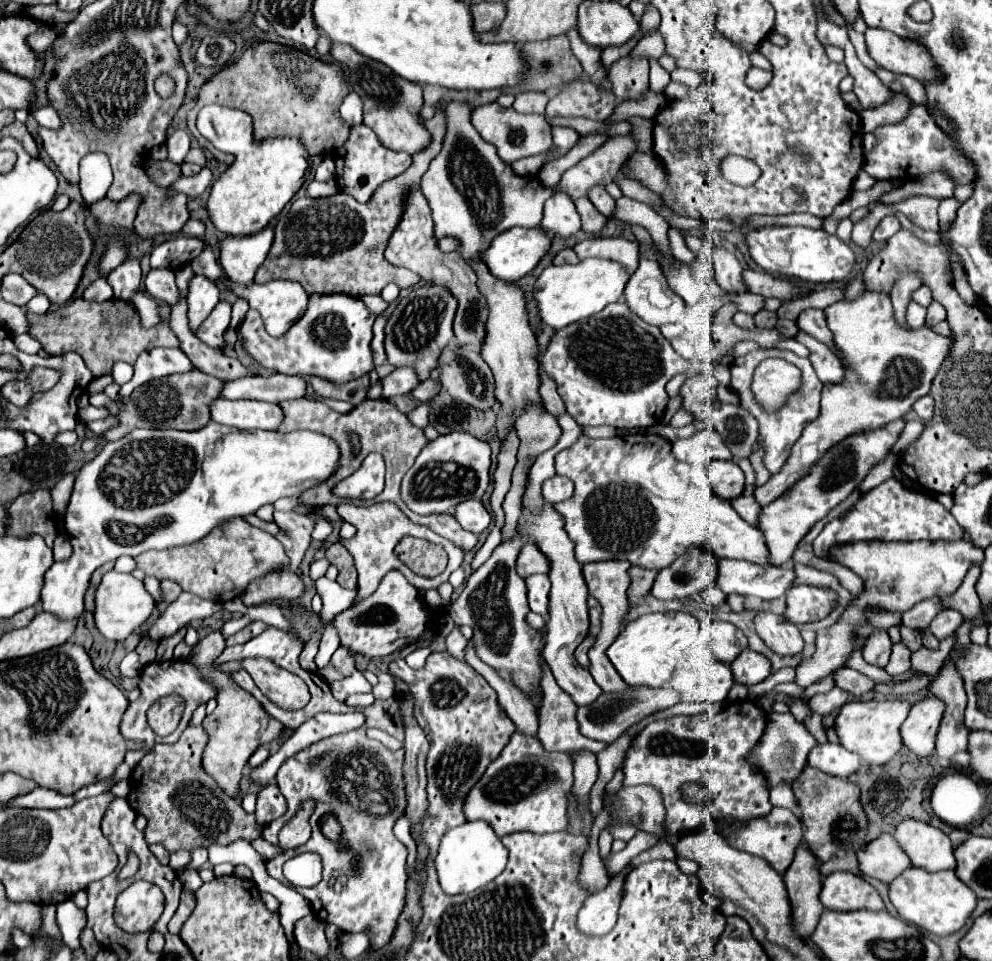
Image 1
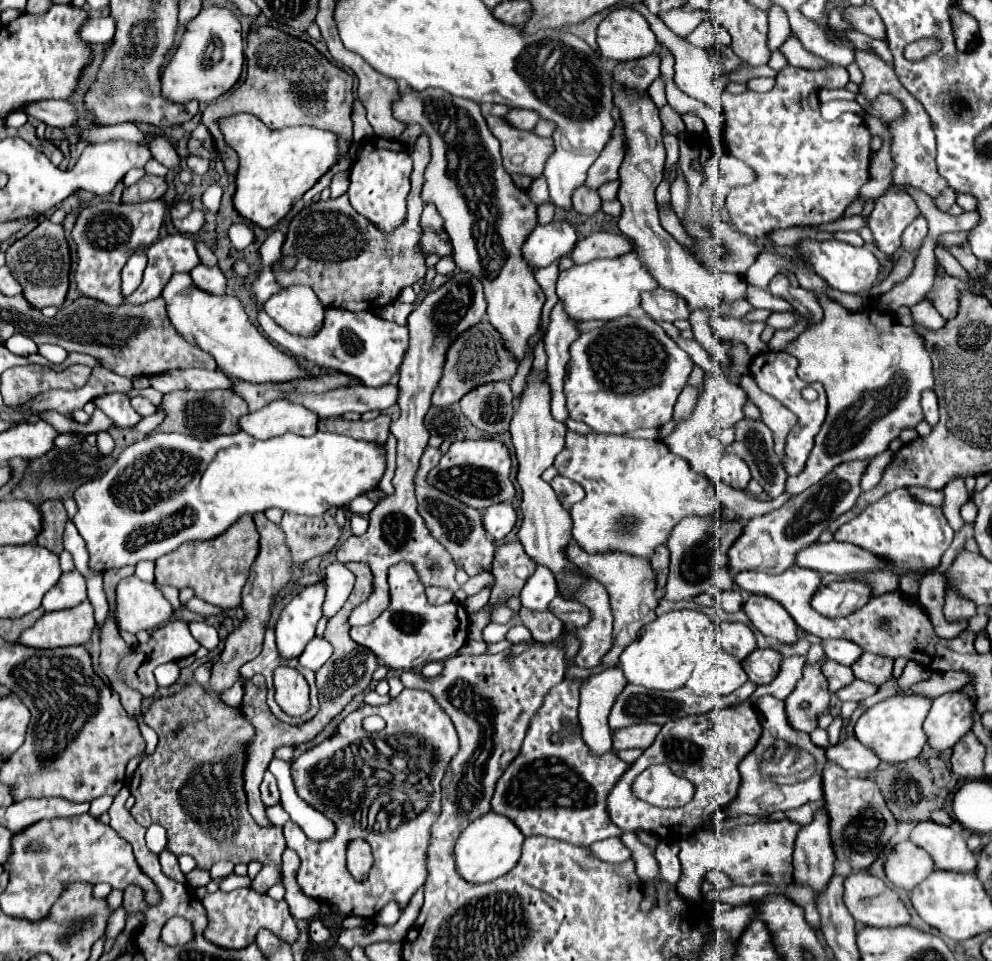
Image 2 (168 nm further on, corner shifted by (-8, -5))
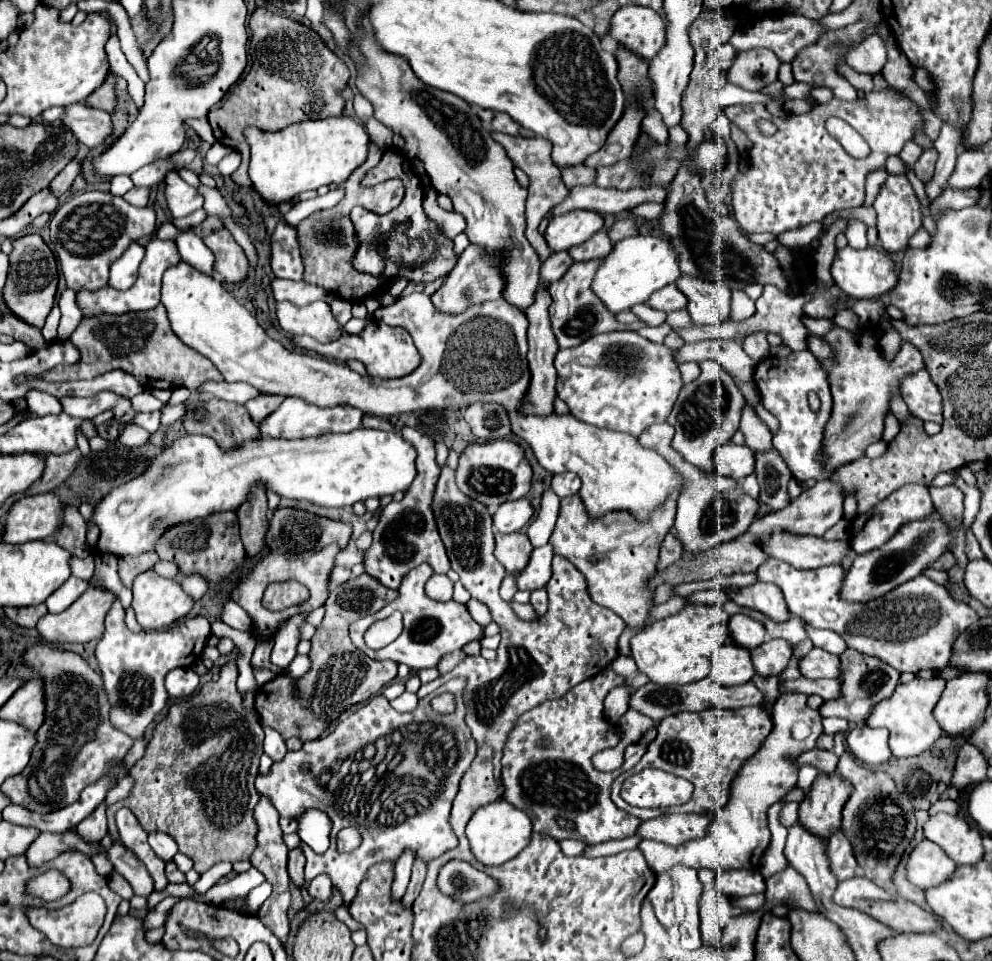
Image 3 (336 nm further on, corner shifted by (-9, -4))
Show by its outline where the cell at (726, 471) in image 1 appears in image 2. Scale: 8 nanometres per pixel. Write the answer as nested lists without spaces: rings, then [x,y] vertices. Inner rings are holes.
[[[724,453],[724,457],[720,457],[718,465],[720,465],[718,469],[722,471],[724,483],[728,483],[736,489],[746,489],[748,481],[752,479],[750,469],[736,453]]]

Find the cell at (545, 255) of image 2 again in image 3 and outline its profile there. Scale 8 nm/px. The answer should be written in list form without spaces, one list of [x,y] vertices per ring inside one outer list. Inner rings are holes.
[[[571,210],[567,214],[555,216],[543,232],[543,238],[553,252],[561,252],[583,244],[597,230],[601,230],[601,226],[603,218],[597,212]]]

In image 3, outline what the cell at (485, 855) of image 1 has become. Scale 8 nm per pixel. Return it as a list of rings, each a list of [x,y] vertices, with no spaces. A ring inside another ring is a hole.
[[[495,800],[487,806],[481,806],[473,818],[467,824],[465,830],[469,844],[471,844],[471,852],[475,854],[477,862],[481,862],[483,866],[499,866],[505,864],[509,860],[513,860],[531,840],[531,818],[521,812],[519,808],[513,808],[509,802],[505,800]]]

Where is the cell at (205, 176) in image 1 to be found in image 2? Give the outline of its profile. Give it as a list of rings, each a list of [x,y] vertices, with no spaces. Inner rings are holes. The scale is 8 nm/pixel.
[[[92,201],[82,205],[74,229],[70,231],[70,243],[74,243],[78,257],[74,271],[78,291],[84,297],[104,301],[106,305],[122,305],[124,295],[120,293],[120,271],[134,251],[152,245],[158,239],[164,215],[166,205],[162,201],[142,203]]]

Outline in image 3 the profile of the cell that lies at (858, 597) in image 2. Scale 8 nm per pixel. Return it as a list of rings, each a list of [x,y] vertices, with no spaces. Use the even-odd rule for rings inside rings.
[[[937,512],[933,514],[933,520],[919,520],[917,524],[911,524],[909,528],[901,528],[901,532],[893,536],[893,540],[885,544],[885,548],[877,548],[877,552],[867,552],[865,556],[855,558],[853,566],[843,578],[841,598],[845,602],[865,604],[869,600],[885,596],[885,592],[921,574],[921,570],[925,570],[943,552],[949,552],[949,542],[951,538]]]

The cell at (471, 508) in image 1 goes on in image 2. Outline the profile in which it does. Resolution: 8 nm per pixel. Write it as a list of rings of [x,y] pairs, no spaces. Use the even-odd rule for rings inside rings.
[[[498,503],[498,505],[490,505],[486,511],[484,511],[484,517],[482,517],[482,523],[484,523],[484,529],[488,533],[488,537],[492,541],[500,541],[504,539],[512,527],[516,525],[518,521],[518,515],[516,515],[516,509],[510,505],[510,503]]]

